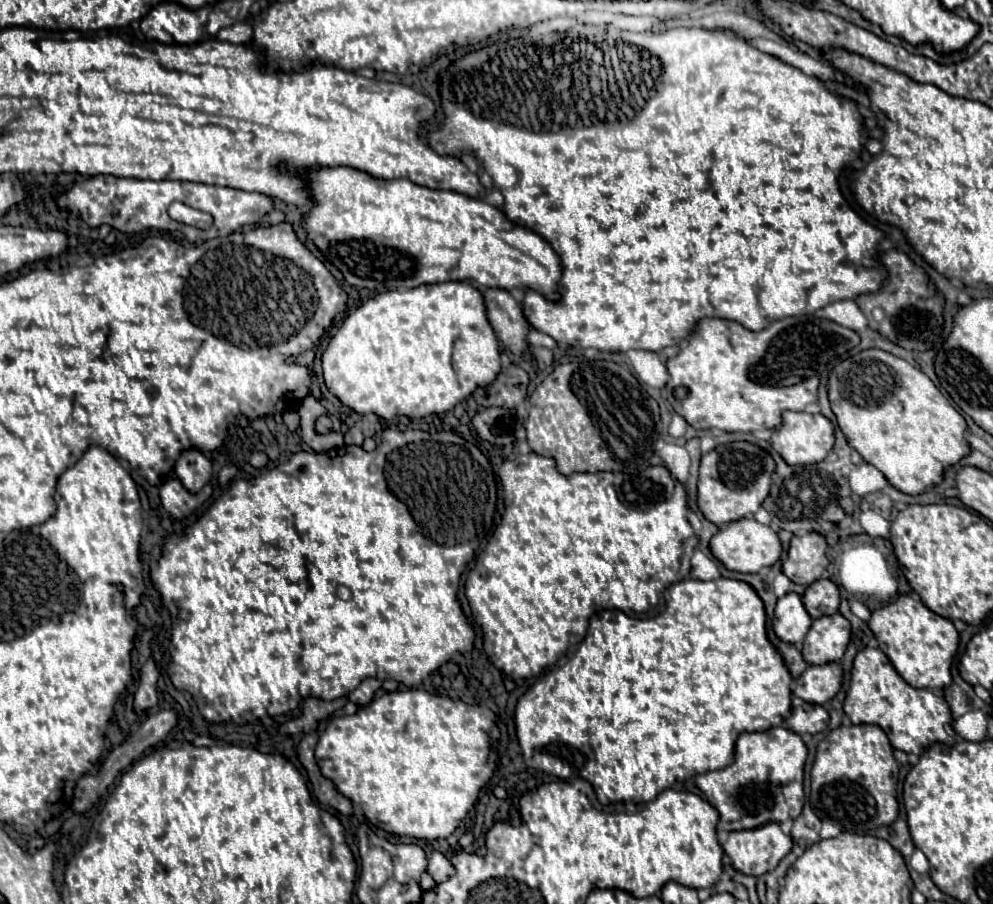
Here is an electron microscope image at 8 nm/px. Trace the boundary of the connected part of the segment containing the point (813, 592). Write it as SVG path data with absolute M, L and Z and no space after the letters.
M819 579L807 587L803 603L813 619L823 615L833 615L841 603L839 587L831 579Z

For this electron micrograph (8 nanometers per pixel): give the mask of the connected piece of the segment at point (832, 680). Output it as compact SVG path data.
M825 663L825 665L809 665L805 673L795 681L793 695L801 697L807 703L823 705L837 695L843 681L841 663Z

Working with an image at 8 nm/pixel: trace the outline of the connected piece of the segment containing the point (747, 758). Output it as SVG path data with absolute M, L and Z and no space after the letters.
M775 727L761 733L741 733L735 745L735 761L719 771L697 775L695 783L707 801L719 811L719 831L755 829L769 821L795 819L805 801L803 769L807 747L795 731Z

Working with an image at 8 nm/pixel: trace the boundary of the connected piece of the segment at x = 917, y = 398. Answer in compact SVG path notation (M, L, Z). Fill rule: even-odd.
M881 349L861 351L859 355L837 365L829 377L829 401L849 445L857 449L867 463L875 465L895 489L907 495L921 495L929 487L939 485L945 469L957 465L971 453L965 439L969 429L965 419L953 409L935 383L923 371Z

